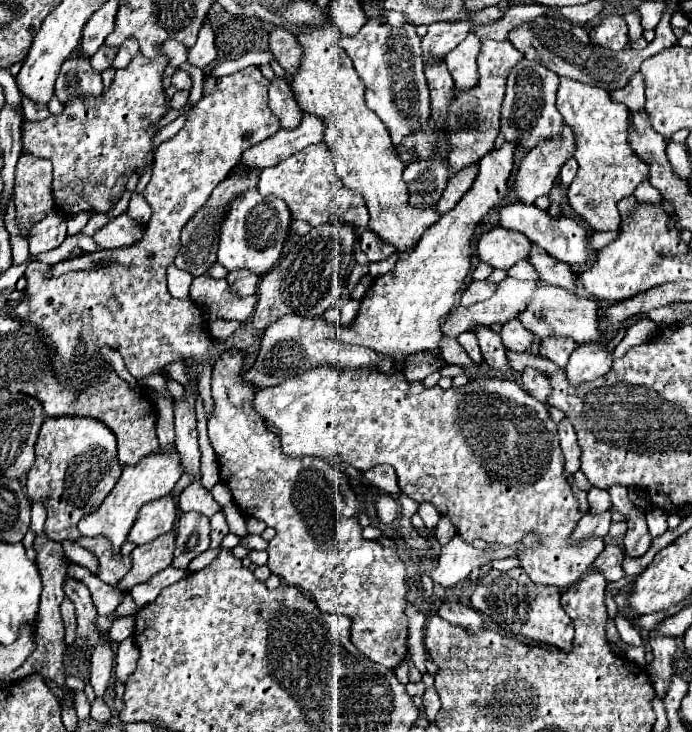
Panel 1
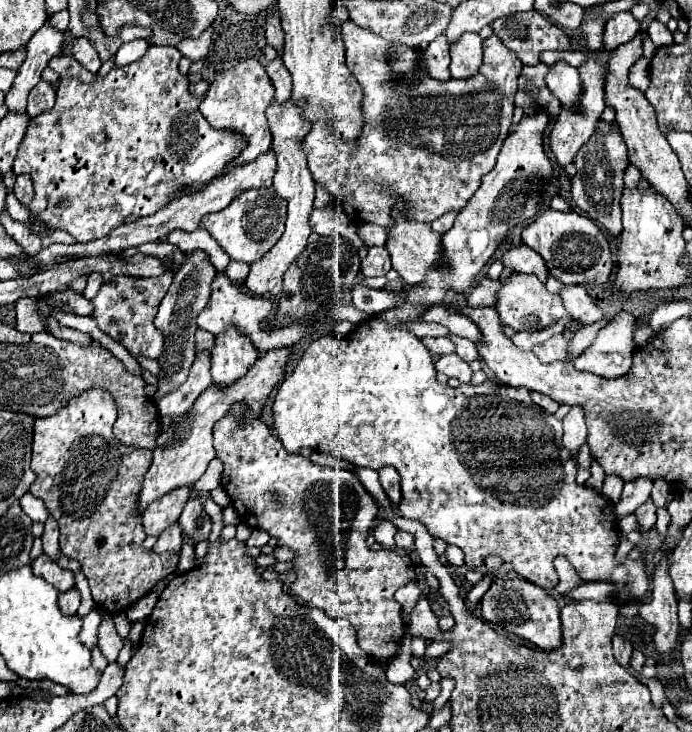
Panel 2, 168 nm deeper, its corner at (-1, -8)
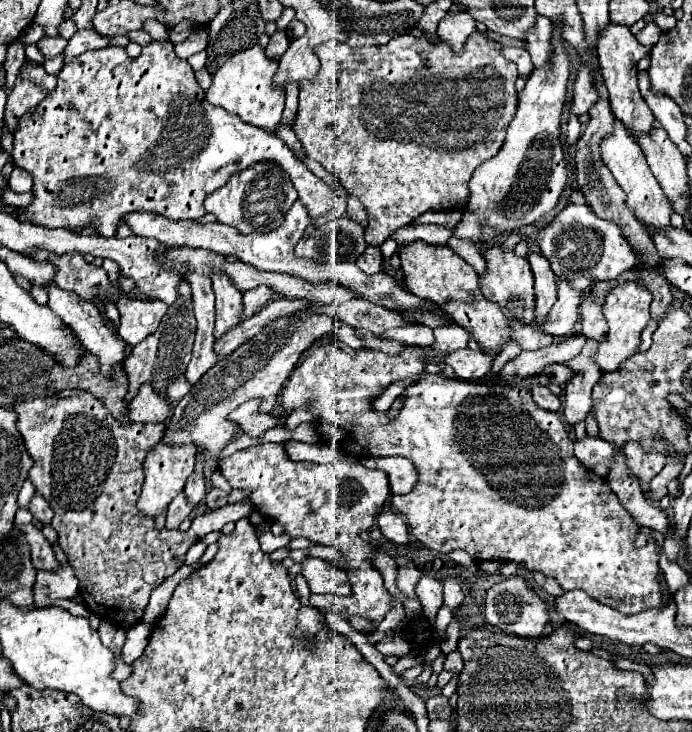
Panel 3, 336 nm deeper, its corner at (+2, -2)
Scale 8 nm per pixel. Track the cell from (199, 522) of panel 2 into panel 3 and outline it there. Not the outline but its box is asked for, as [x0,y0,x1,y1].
[184,452,206,508]

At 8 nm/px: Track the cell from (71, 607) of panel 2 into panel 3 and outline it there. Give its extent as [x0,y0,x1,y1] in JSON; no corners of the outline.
[34,564,78,606]

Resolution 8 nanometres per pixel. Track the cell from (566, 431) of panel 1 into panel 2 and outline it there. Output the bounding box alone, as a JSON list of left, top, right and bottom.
[563,406,587,454]

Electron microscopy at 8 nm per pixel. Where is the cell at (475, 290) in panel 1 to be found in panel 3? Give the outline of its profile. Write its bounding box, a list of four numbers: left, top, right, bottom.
[448,236,486,276]

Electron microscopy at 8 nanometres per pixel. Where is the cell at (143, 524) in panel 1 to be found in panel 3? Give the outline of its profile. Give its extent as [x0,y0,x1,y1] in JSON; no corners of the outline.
[138,444,196,518]

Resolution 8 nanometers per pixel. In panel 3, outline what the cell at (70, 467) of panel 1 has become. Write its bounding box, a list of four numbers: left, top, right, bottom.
[14,390,252,628]

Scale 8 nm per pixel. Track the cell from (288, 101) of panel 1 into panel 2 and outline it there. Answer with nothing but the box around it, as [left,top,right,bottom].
[265,56,291,102]

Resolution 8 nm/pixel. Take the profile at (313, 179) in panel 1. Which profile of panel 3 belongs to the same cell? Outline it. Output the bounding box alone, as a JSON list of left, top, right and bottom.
[294,32,518,244]

